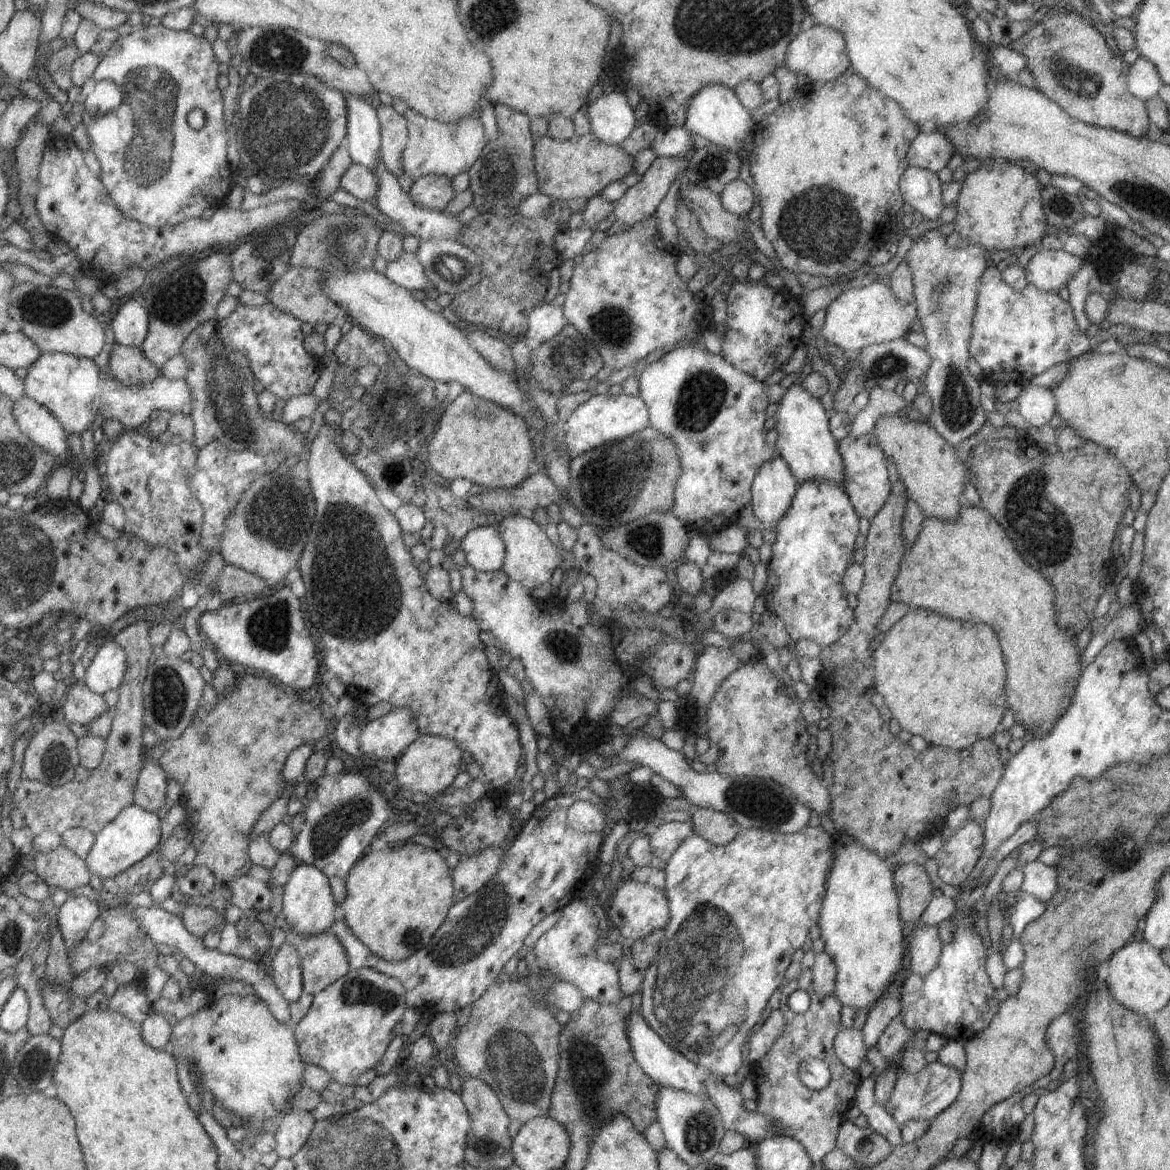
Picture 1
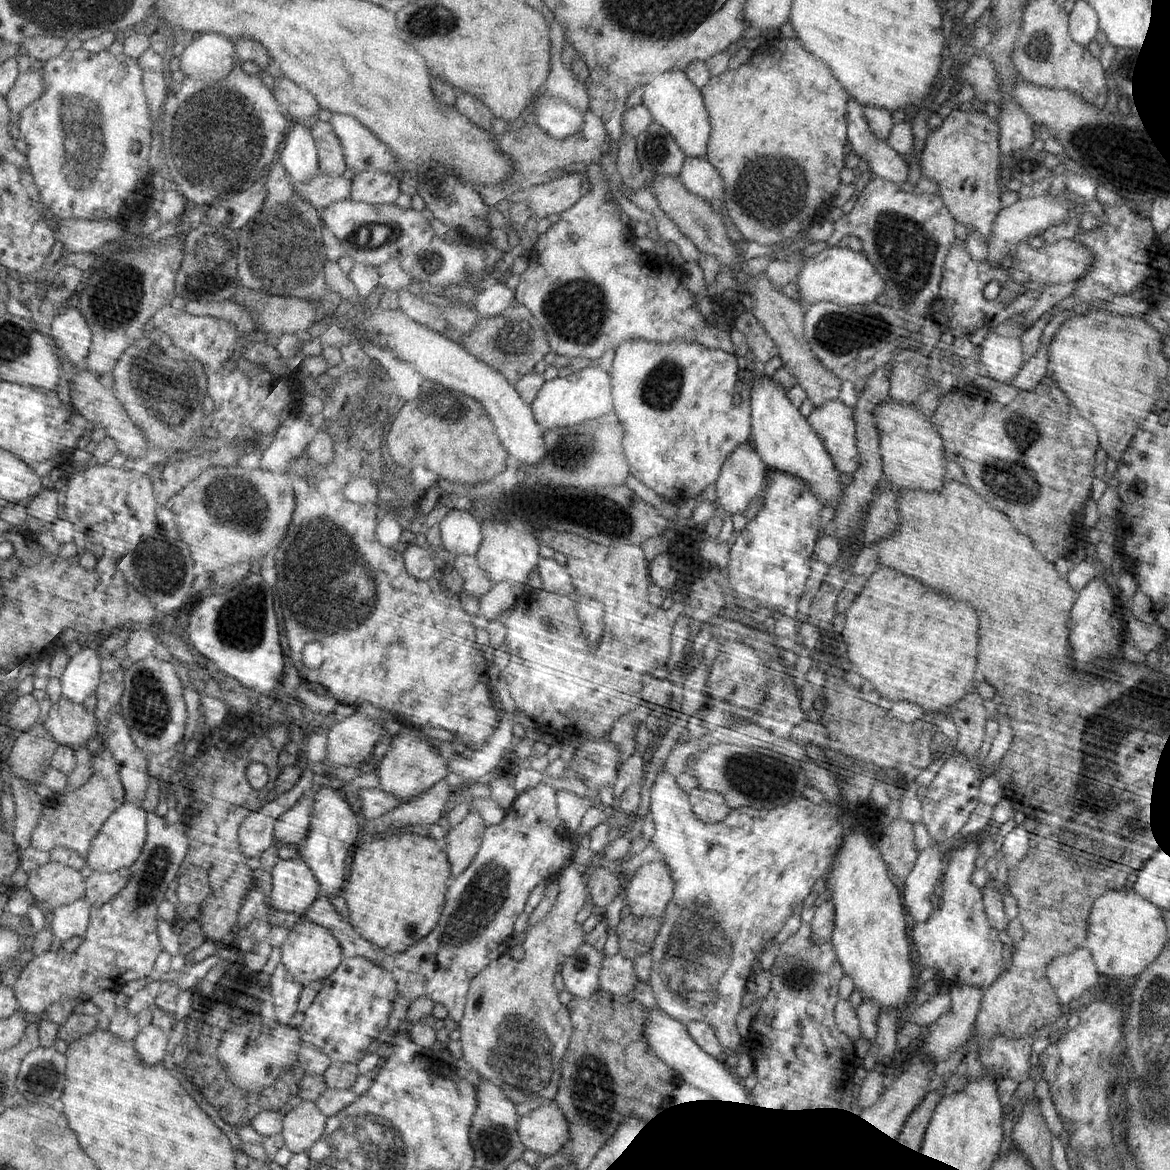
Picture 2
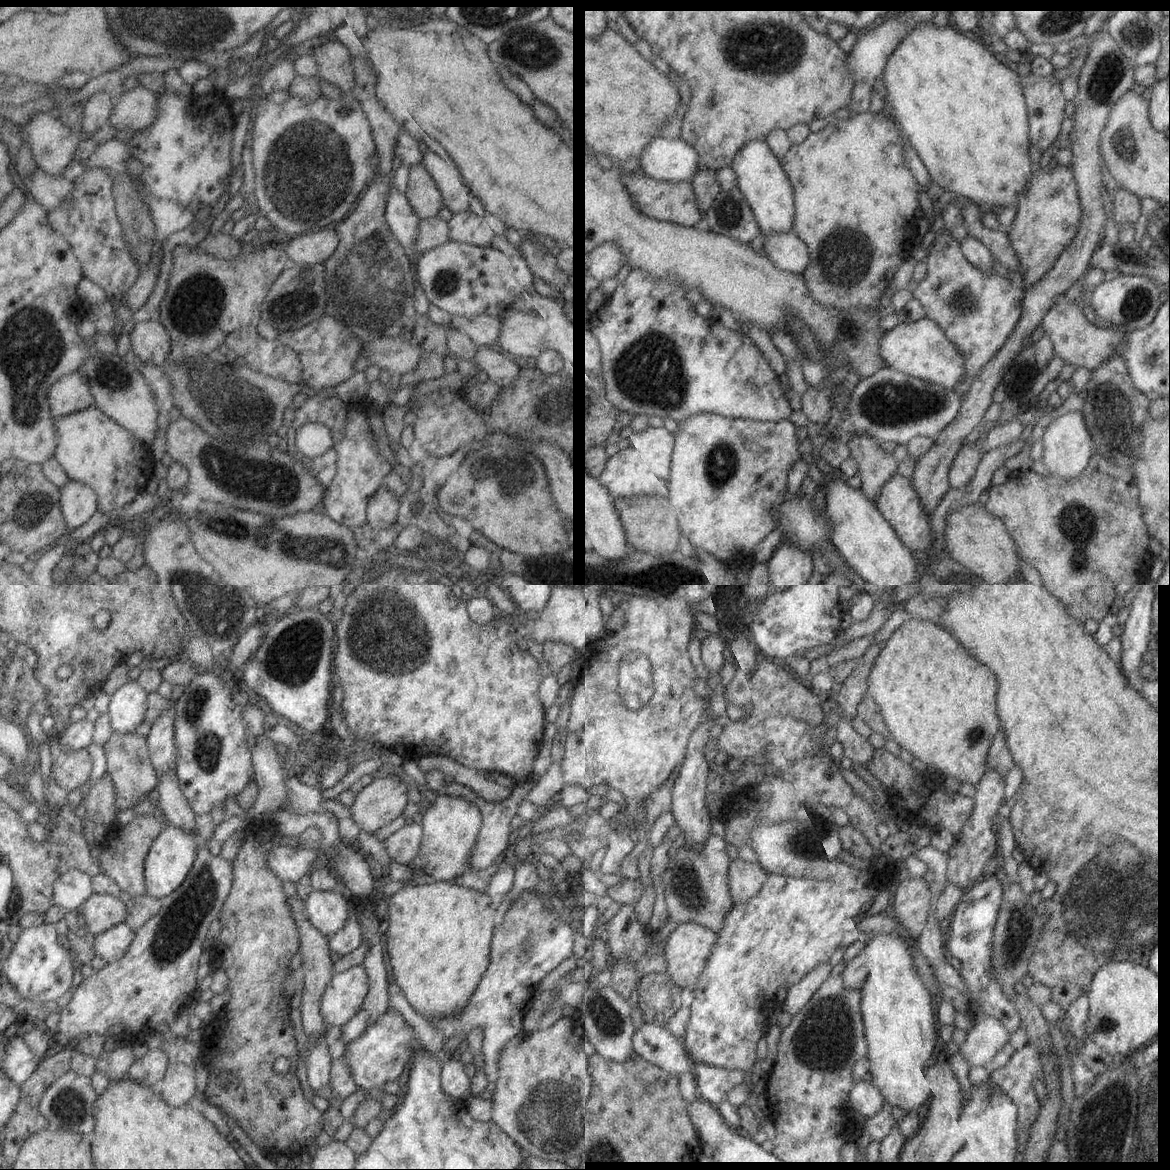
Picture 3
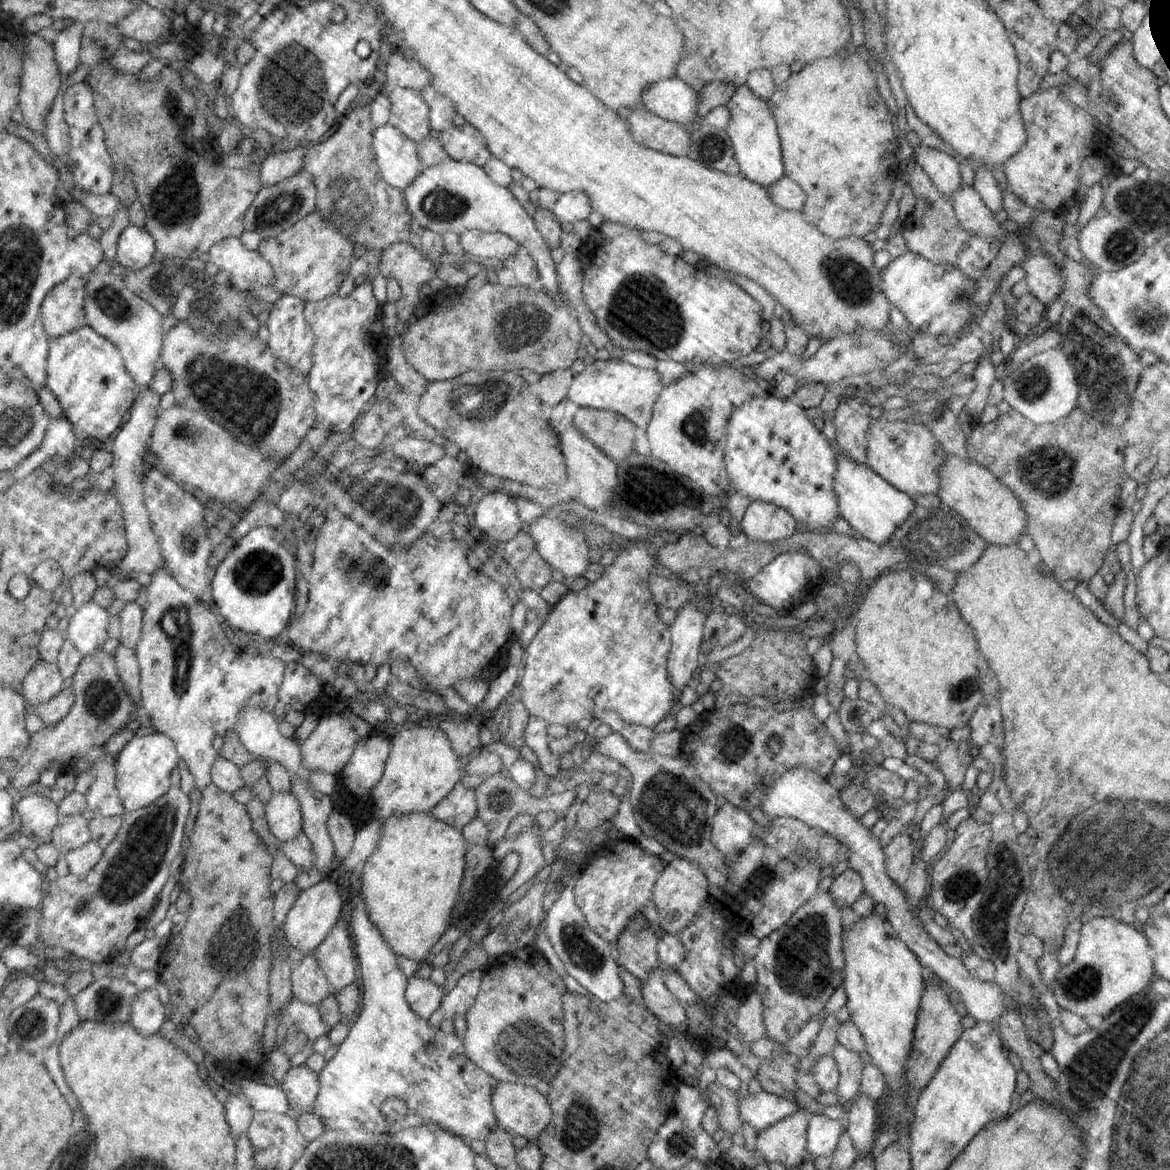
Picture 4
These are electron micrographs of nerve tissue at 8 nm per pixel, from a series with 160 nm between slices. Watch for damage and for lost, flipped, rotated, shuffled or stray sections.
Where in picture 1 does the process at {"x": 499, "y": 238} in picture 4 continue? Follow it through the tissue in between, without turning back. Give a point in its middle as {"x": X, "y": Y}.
{"x": 406, "y": 271}

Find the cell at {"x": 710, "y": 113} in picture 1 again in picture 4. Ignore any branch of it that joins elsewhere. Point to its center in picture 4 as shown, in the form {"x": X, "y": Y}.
{"x": 752, "y": 127}

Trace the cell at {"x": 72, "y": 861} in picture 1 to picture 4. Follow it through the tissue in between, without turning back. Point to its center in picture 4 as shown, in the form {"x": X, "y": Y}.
{"x": 72, "y": 833}

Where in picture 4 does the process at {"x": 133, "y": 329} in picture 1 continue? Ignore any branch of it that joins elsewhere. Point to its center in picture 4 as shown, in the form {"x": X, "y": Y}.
{"x": 135, "y": 251}

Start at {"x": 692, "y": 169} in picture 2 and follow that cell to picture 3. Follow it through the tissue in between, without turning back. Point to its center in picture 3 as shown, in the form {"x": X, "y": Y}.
{"x": 786, "y": 250}

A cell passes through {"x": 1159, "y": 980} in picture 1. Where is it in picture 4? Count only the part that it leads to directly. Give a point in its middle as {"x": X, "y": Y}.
{"x": 1112, "y": 963}

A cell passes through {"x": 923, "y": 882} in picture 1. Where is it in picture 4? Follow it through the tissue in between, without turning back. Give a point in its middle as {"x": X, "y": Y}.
{"x": 899, "y": 853}

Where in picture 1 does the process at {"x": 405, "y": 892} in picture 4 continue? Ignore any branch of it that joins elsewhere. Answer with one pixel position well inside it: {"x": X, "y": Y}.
{"x": 395, "y": 898}

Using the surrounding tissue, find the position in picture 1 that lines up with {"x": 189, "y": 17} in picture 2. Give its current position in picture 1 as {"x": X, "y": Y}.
{"x": 266, "y": 5}

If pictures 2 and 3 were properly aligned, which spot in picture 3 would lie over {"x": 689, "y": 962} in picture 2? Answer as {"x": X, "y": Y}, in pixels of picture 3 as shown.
{"x": 711, "y": 1021}

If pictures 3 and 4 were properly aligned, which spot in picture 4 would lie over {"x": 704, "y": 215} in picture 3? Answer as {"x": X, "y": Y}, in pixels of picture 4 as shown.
{"x": 689, "y": 146}

